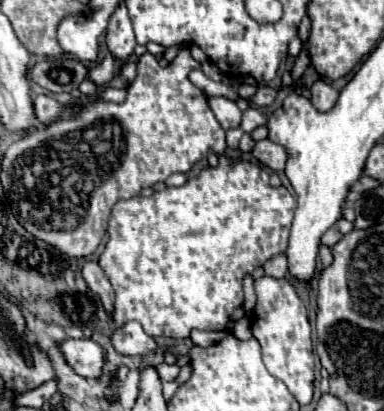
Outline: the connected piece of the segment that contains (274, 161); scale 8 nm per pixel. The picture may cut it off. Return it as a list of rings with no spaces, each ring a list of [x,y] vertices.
[[[263,138],[255,144],[253,148],[253,156],[265,164],[267,168],[279,172],[279,170],[285,170],[285,164],[287,164],[287,150],[281,146],[281,144],[275,144],[271,142],[269,138]]]

